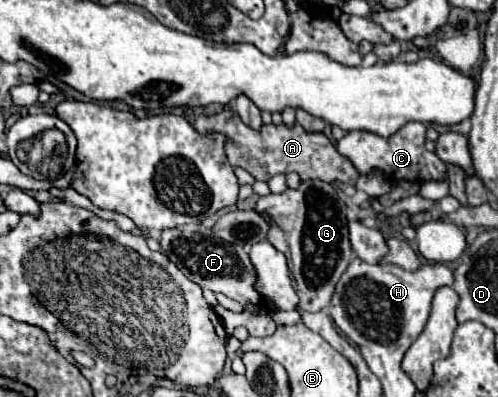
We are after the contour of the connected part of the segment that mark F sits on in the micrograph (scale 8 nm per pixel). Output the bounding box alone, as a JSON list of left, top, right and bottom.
[160,228,300,326]

